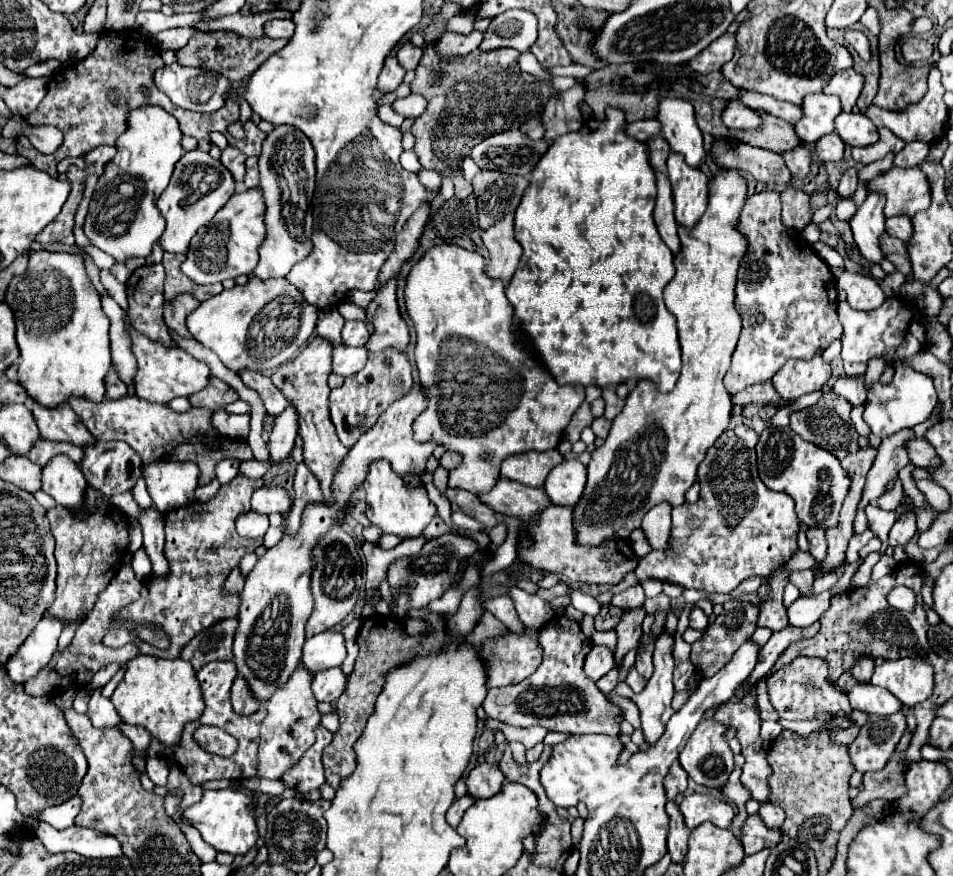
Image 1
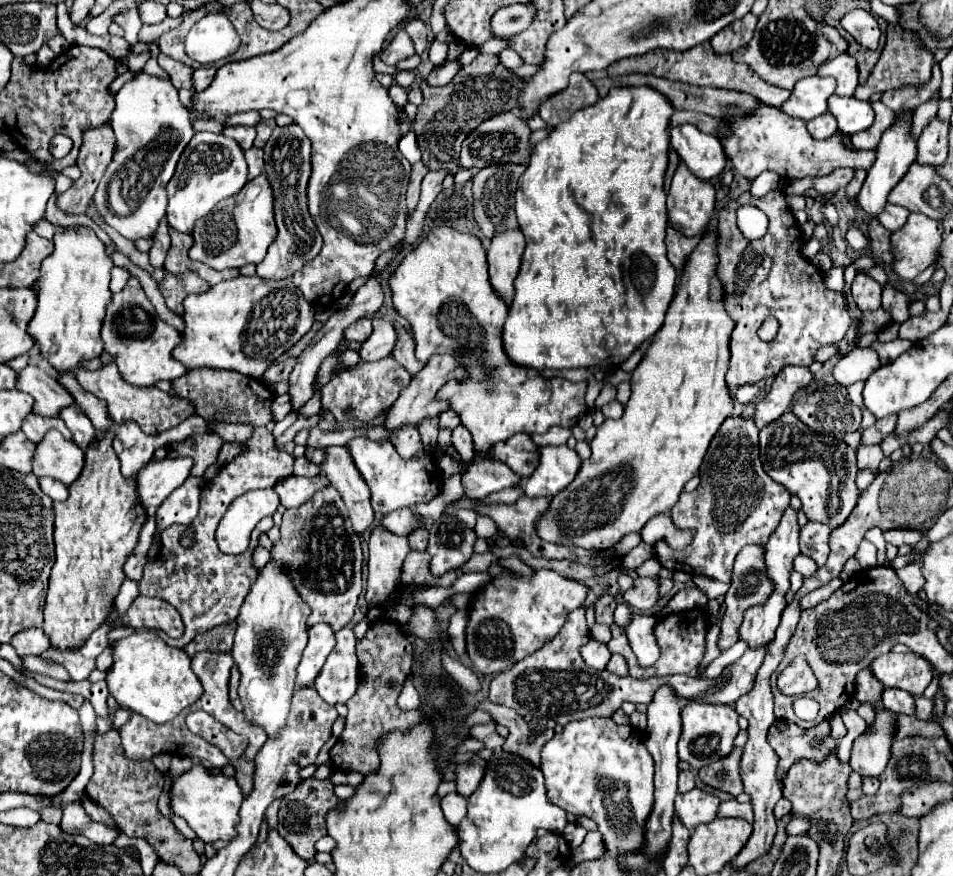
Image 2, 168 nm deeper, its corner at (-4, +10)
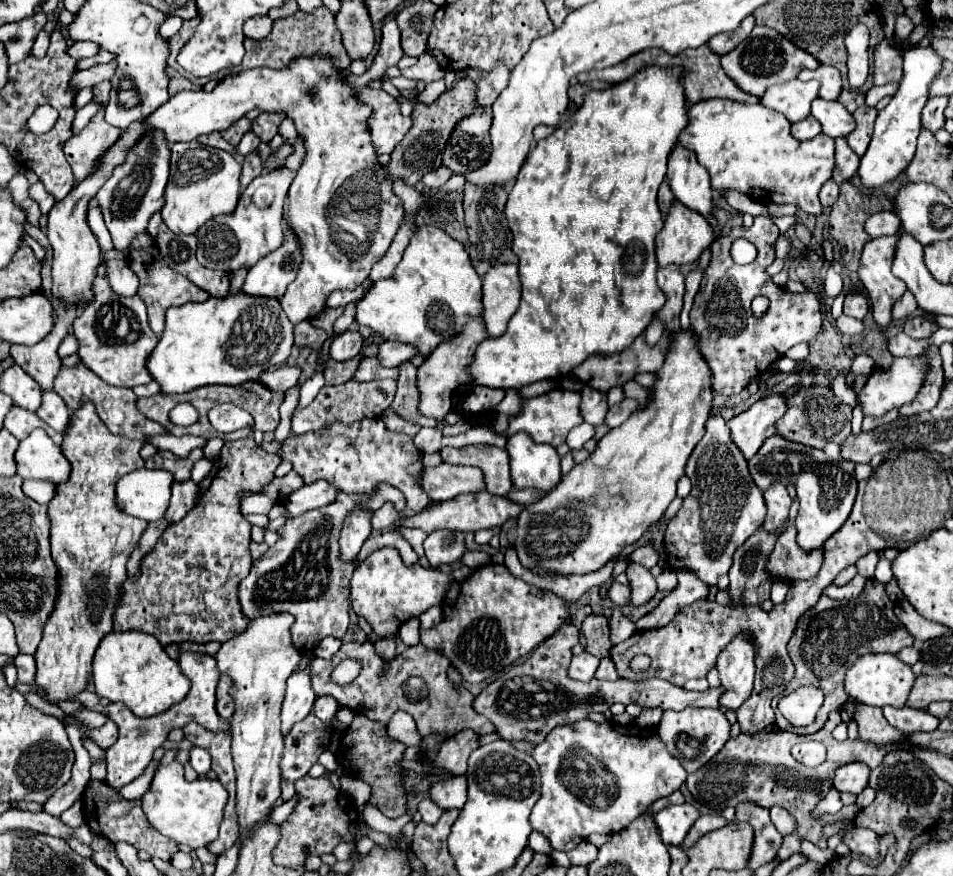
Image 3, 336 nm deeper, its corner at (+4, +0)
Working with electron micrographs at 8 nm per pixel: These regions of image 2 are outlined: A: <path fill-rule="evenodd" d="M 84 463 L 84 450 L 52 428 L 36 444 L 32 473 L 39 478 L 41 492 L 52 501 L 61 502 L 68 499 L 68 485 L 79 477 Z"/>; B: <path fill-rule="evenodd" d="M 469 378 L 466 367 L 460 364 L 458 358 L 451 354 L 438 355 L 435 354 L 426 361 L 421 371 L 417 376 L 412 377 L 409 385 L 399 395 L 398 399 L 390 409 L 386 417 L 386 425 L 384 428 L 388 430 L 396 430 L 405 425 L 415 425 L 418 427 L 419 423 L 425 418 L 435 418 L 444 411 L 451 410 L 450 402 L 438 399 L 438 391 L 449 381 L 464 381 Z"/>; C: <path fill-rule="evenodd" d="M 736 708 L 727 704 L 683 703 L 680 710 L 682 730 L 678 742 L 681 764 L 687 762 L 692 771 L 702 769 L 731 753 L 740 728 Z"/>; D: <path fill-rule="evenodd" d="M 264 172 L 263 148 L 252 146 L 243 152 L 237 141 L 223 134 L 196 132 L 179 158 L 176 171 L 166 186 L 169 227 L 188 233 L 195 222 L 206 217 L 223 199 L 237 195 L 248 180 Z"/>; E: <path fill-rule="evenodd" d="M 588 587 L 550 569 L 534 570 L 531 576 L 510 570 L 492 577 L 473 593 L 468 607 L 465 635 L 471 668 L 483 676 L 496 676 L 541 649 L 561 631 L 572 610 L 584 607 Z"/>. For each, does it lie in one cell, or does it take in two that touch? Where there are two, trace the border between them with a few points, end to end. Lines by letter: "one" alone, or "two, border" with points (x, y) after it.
A: two, border (39, 478), (41, 476), (51, 476), (67, 486)
B: one
C: one
D: two, border (244, 152), (247, 166), (248, 179)
E: one

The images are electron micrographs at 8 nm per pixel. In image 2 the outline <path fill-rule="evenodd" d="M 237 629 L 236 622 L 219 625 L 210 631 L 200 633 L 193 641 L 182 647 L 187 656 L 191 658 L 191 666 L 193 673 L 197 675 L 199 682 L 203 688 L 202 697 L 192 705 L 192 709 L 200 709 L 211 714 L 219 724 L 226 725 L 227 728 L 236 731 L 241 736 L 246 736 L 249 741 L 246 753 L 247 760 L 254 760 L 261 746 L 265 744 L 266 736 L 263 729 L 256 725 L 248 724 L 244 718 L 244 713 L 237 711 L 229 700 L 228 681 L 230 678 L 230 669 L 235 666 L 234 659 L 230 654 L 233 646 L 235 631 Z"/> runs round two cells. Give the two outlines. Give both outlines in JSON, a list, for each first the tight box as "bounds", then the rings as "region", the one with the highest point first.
[{"bounds":[182,622,236,658],"region":[[[236,622],[219,625],[210,631],[200,633],[193,641],[182,647],[189,658],[194,657],[200,651],[230,652],[233,646]]]},{"bounds":[191,651,266,760],"region":[[[200,651],[195,653],[191,658],[191,666],[193,673],[197,675],[199,682],[203,688],[202,697],[192,705],[192,709],[200,709],[211,714],[219,724],[226,725],[227,728],[236,731],[241,736],[246,736],[249,741],[246,753],[244,754],[247,760],[254,760],[261,746],[265,744],[266,736],[263,729],[256,725],[248,724],[244,718],[244,713],[237,711],[229,700],[228,681],[230,678],[230,669],[235,666],[234,659],[230,652],[211,652]]]}]

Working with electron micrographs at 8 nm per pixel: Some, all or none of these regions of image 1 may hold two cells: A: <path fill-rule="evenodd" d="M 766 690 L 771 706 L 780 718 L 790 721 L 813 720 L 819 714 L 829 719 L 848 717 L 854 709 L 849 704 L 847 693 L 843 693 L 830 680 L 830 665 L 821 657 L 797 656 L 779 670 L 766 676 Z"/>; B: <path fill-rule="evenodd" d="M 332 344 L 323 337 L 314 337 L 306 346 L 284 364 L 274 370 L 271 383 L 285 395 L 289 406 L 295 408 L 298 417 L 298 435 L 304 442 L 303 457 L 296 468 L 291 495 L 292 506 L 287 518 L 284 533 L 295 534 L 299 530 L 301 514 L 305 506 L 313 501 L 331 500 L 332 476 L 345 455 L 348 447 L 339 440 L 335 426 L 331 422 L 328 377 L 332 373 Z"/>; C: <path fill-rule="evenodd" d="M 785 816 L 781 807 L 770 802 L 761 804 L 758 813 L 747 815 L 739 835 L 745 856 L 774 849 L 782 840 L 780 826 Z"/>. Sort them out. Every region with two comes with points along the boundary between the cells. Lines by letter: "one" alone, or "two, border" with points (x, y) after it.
A: one
B: two, border (304, 459), (304, 463), (316, 477), (324, 499)
C: two, border (757, 814), (769, 827), (779, 828)

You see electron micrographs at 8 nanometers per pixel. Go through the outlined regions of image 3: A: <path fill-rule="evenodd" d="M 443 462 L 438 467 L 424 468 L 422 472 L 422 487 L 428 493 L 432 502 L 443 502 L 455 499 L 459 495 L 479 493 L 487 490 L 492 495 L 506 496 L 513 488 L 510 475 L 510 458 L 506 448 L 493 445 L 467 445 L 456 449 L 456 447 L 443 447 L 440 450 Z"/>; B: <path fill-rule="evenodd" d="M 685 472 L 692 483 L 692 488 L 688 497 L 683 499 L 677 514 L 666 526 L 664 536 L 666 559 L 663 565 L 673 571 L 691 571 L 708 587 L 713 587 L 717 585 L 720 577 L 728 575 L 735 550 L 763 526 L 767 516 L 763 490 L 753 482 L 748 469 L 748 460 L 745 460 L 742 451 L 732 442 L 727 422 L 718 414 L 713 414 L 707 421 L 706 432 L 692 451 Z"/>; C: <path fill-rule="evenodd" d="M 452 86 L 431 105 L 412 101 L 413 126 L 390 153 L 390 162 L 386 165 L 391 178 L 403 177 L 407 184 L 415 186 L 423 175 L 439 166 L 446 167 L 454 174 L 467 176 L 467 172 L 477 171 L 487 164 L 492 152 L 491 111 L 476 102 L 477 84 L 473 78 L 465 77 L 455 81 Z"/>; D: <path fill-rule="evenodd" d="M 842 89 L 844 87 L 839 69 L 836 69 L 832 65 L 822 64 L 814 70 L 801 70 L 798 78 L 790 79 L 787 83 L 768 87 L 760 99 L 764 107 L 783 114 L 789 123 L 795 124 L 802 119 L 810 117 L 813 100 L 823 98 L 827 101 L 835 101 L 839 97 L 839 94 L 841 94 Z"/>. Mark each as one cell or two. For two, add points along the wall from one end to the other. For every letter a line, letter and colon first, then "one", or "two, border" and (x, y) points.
A: two, border (443, 462), (476, 466), (483, 474), (486, 489)
B: one
C: two, border (486, 110), (476, 111), (465, 116), (454, 127), (441, 155), (442, 165)
D: two, border (798, 78), (803, 81), (815, 79), (819, 83), (819, 97)

